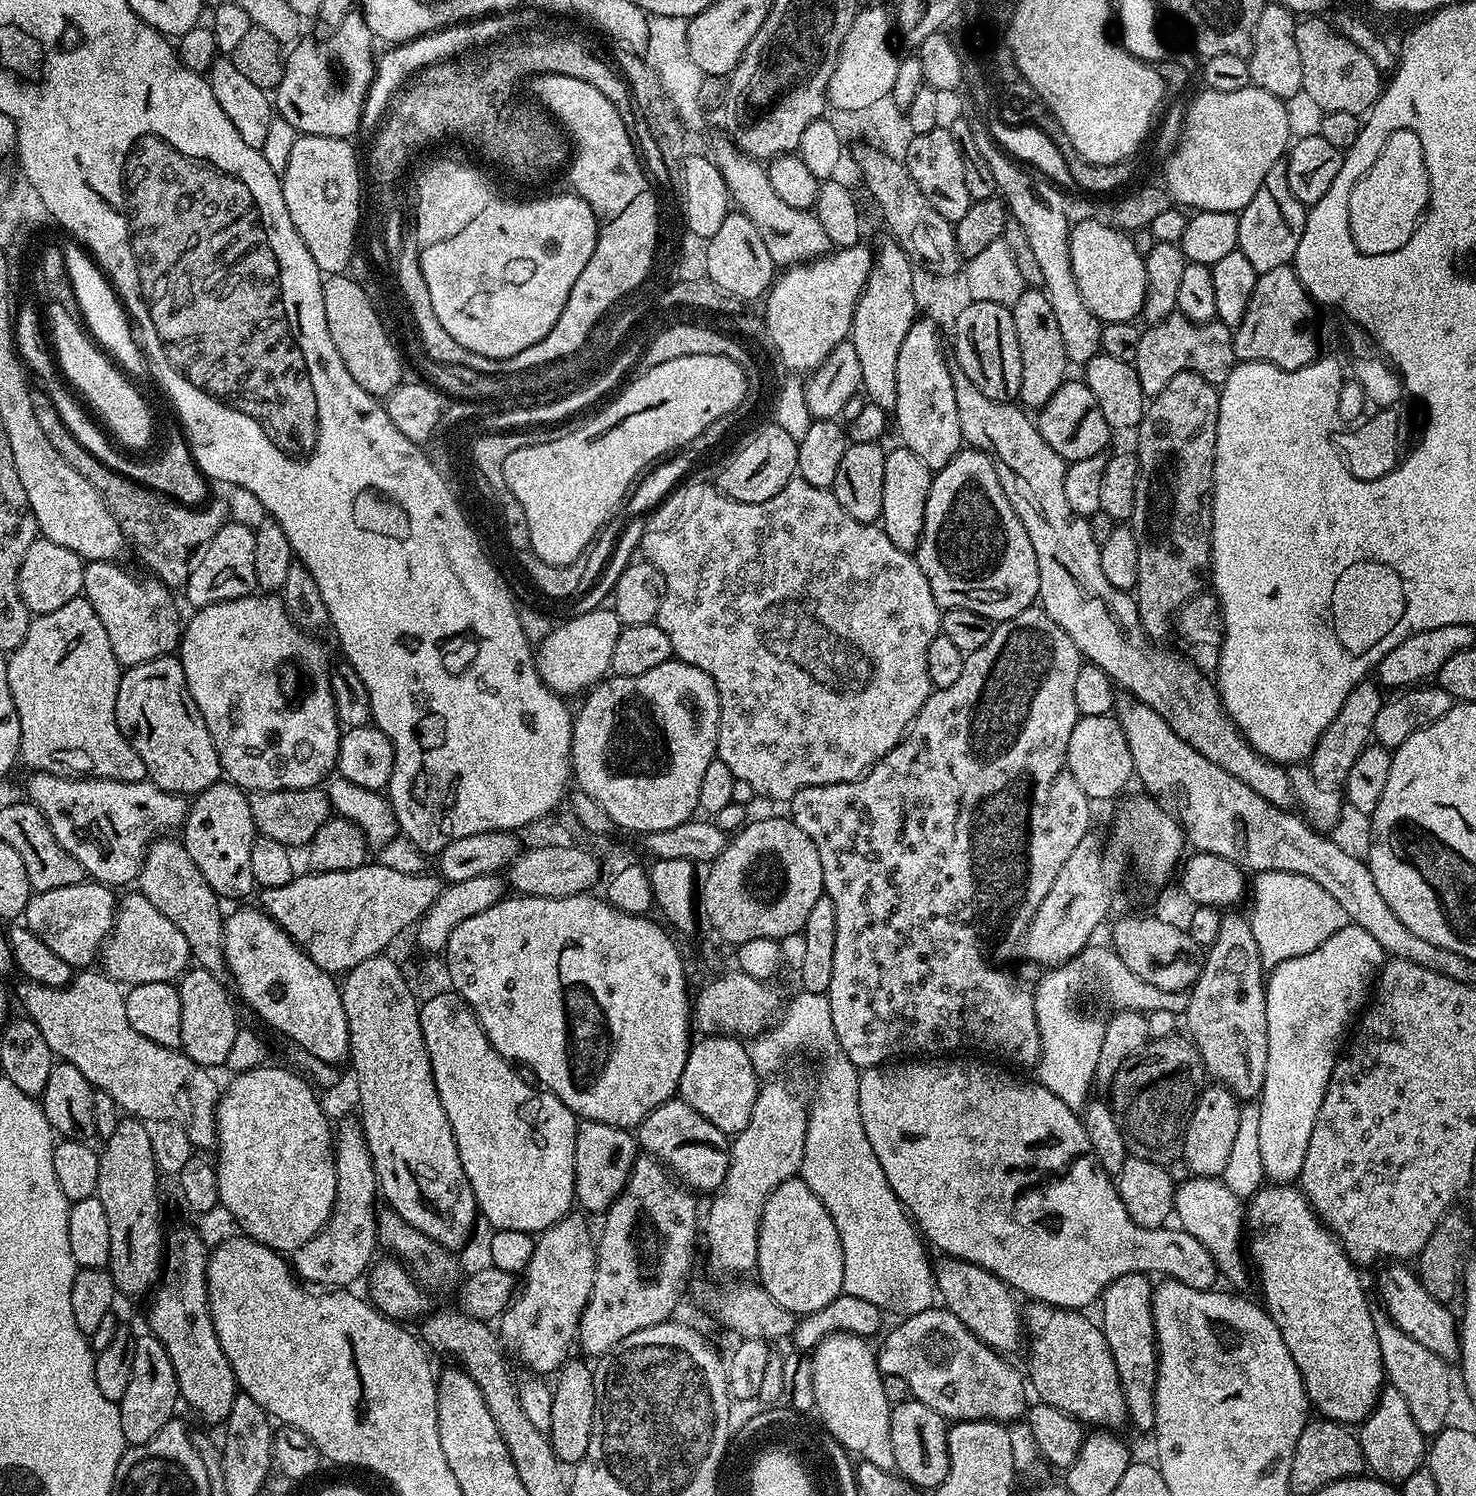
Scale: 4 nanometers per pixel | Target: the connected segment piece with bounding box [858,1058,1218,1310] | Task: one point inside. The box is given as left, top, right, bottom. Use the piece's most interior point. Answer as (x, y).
(998, 1173)

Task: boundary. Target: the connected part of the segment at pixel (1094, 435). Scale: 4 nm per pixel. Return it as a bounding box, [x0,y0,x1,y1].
[1035,379,1114,462]

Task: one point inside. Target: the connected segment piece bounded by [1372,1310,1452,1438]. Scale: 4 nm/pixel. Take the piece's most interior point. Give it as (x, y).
(1422, 1377)

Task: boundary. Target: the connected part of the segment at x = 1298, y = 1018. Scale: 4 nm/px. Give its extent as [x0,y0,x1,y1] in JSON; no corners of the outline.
[1258,922,1386,1184]

